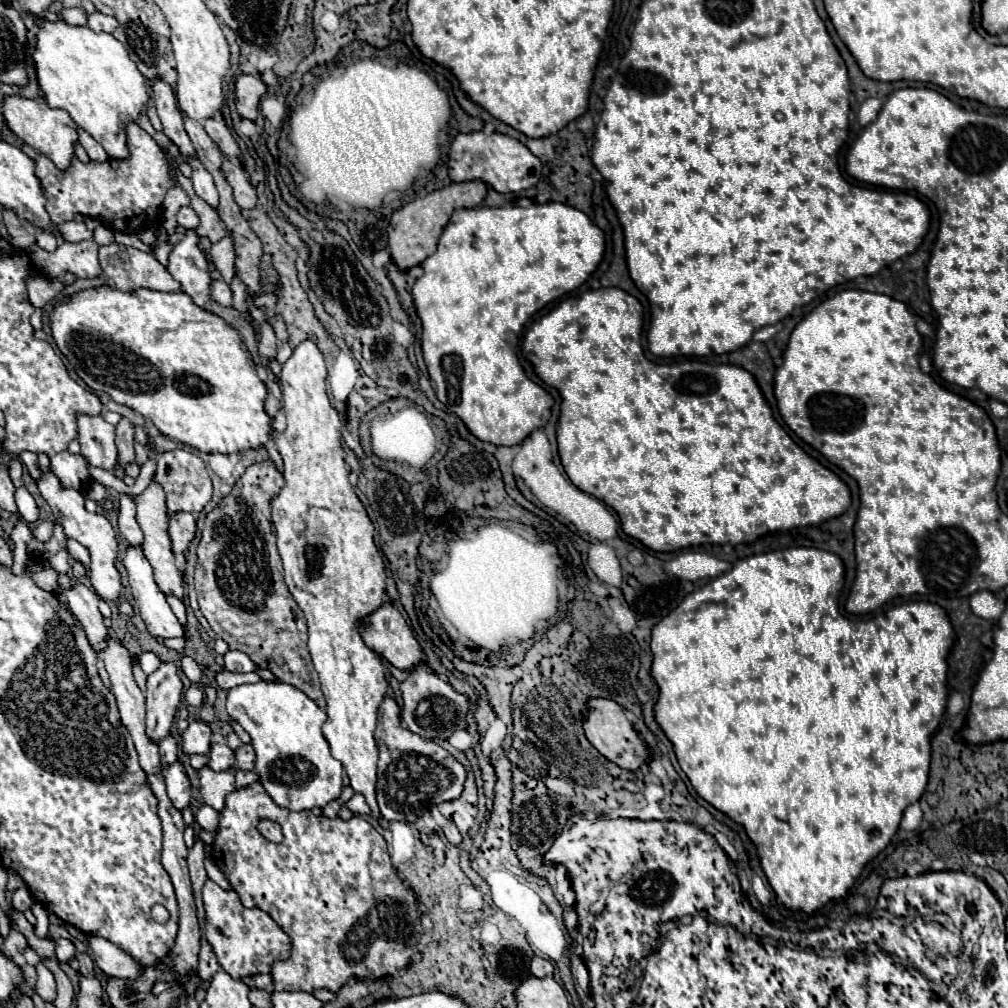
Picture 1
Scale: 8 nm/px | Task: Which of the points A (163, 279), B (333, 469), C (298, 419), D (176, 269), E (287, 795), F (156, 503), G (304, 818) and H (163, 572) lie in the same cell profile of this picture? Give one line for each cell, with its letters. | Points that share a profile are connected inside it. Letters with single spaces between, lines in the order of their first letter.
A
B C
D
E
F H
G

